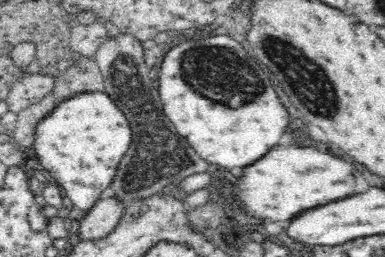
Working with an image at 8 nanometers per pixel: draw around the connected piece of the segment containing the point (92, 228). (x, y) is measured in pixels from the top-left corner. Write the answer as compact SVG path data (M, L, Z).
M106 193L96 201L96 204L81 220L78 230L81 233L81 238L102 238L102 236L110 234L110 231L118 226L126 209L126 201Z

